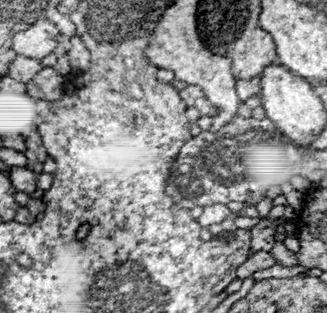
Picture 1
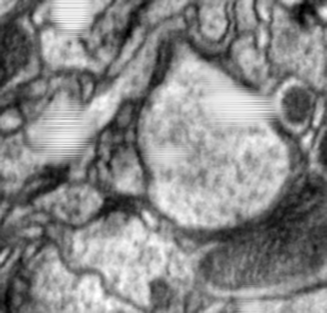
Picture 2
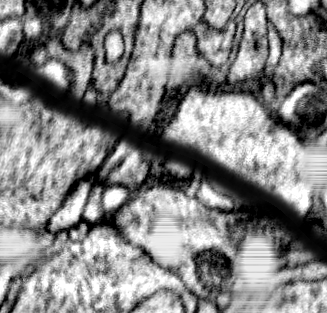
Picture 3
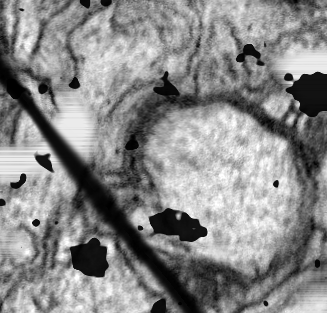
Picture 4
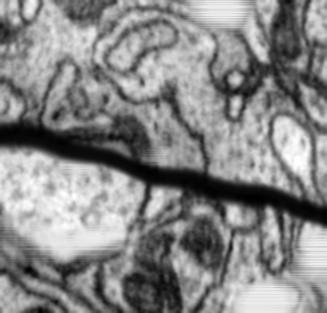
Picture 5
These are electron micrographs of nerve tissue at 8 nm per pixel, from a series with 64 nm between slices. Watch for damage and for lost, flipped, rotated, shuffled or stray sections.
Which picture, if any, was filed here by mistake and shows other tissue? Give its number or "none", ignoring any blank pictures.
1

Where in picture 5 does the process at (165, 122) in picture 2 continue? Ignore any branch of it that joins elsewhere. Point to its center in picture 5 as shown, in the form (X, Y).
(68, 179)

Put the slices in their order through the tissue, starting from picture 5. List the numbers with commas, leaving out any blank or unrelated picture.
5, 4, 3, 2

